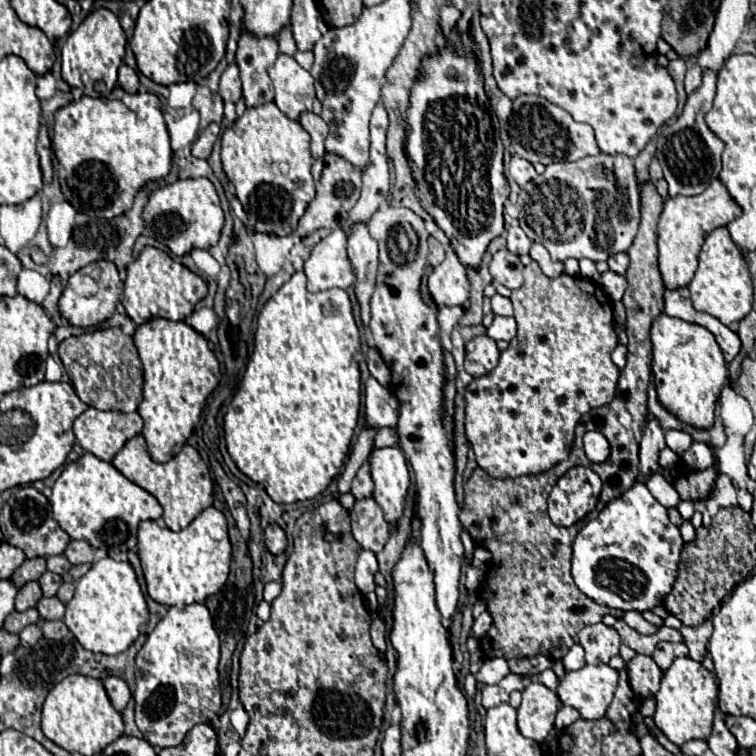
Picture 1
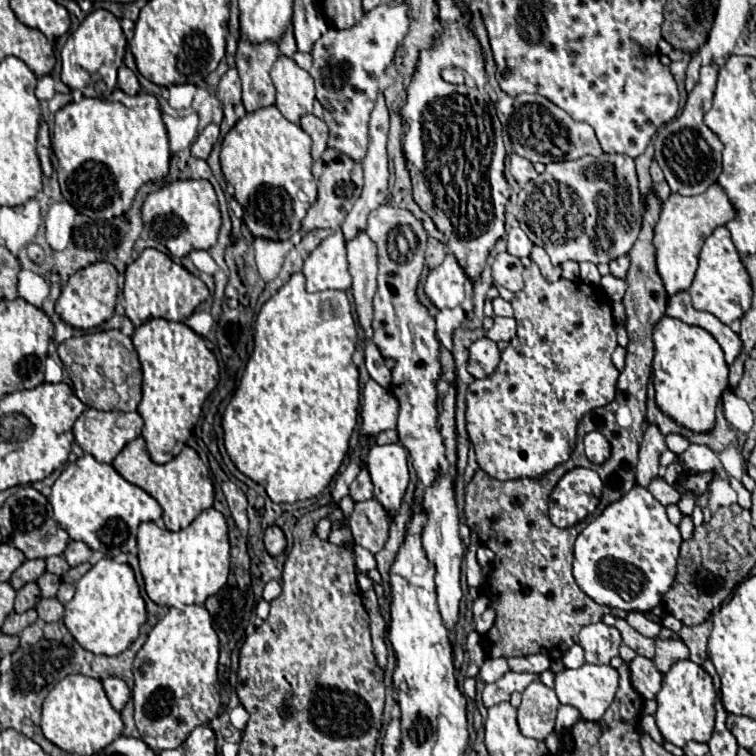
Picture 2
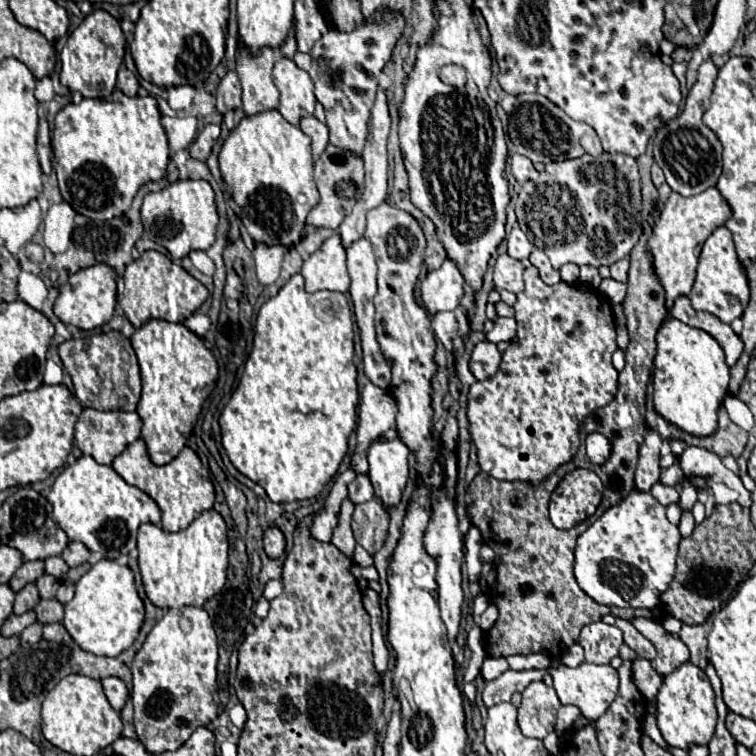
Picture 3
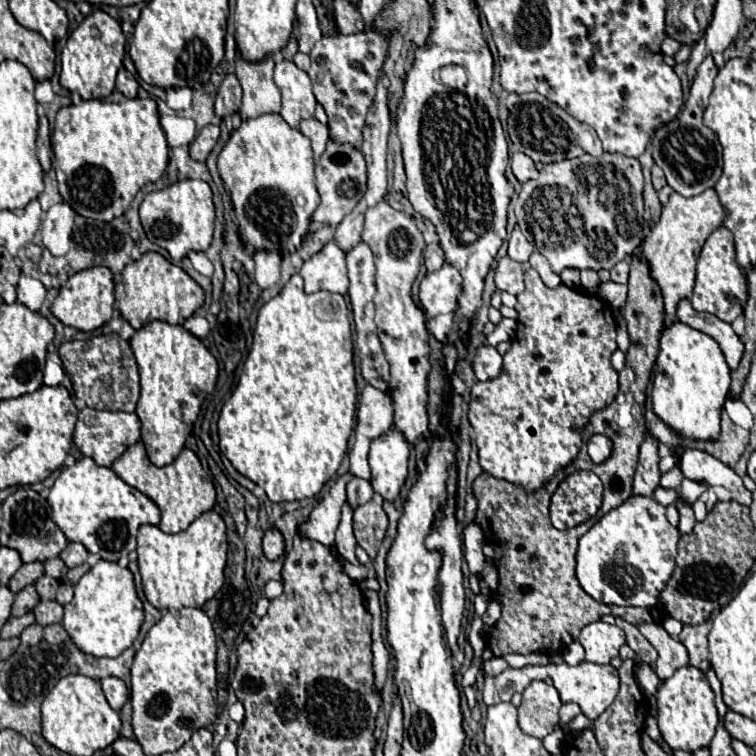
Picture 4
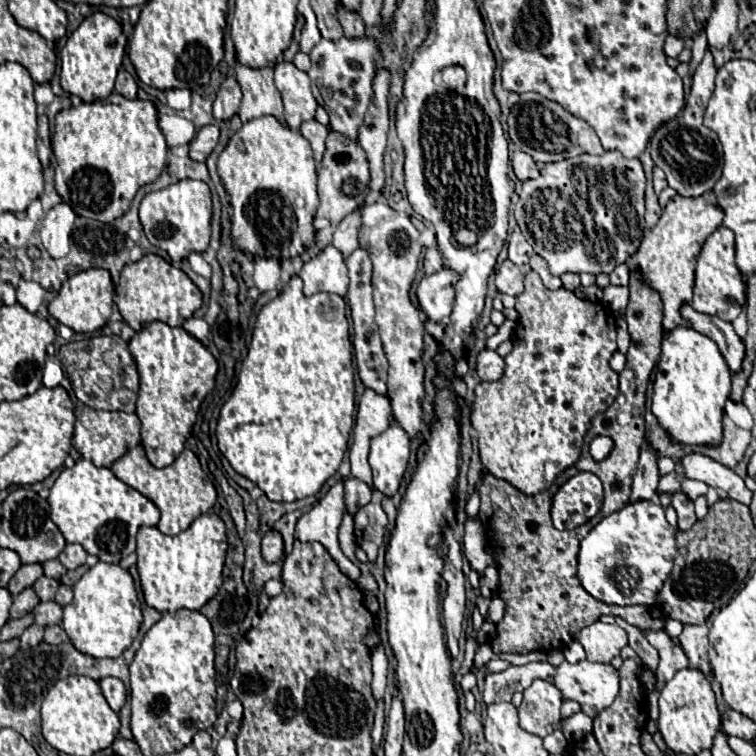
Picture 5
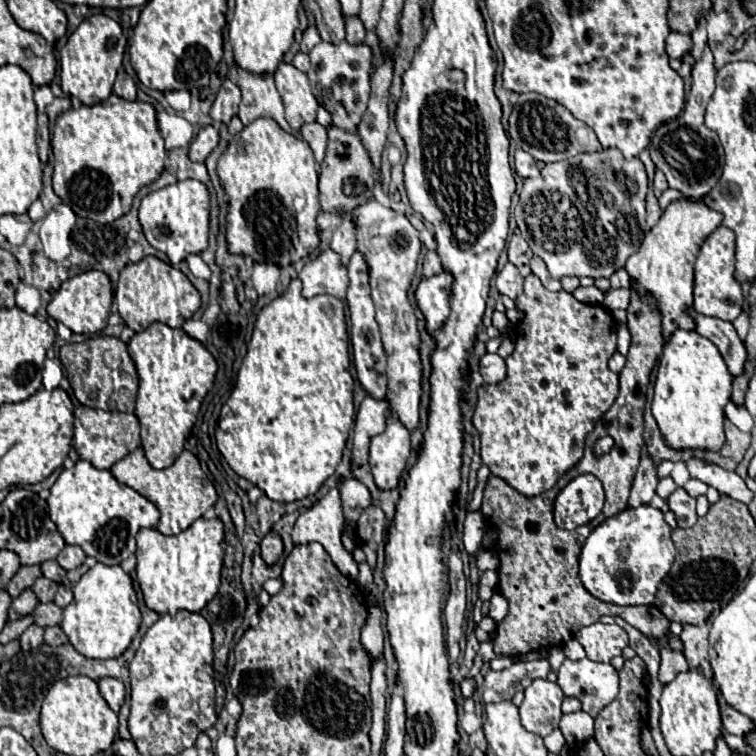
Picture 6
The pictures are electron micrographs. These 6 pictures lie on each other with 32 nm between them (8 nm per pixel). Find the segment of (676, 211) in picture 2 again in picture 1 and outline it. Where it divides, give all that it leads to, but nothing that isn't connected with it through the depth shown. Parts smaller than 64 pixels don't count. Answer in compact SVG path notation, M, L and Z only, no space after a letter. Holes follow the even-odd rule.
M714 180L700 196L674 196L664 202L658 222L658 268L668 290L684 288L692 282L698 268L698 254L706 236L718 226L726 226L740 214L738 204L730 198L720 180Z

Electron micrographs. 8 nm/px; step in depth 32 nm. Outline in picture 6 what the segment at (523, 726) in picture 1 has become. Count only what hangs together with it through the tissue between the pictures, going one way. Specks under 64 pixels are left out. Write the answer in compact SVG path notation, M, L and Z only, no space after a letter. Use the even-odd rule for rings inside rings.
M540 678L524 690L524 696L526 698L520 706L522 726L540 736L548 736L552 730L556 730L562 716L562 688L556 682Z

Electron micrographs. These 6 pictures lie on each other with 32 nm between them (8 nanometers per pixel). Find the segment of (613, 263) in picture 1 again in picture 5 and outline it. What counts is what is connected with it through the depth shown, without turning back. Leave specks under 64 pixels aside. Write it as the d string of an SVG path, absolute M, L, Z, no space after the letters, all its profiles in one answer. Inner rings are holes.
M620 264L620 266L616 266L614 272L610 274L610 284L612 284L612 286L628 286L628 278L630 278L628 266L626 266L626 264Z

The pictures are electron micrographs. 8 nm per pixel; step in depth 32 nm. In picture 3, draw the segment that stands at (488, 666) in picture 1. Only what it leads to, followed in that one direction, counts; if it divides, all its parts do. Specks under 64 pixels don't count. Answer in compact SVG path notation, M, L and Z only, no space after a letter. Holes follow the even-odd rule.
M486 658L482 664L482 676L484 680L498 678L506 670L506 658Z

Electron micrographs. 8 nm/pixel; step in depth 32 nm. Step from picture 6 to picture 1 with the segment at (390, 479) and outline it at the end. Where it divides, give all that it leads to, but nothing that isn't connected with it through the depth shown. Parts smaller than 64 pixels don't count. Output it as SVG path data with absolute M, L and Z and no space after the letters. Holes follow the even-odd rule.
M400 446L372 448L368 460L370 460L372 480L376 486L374 500L384 510L388 524L394 526L402 516L406 490L410 486L404 452Z

